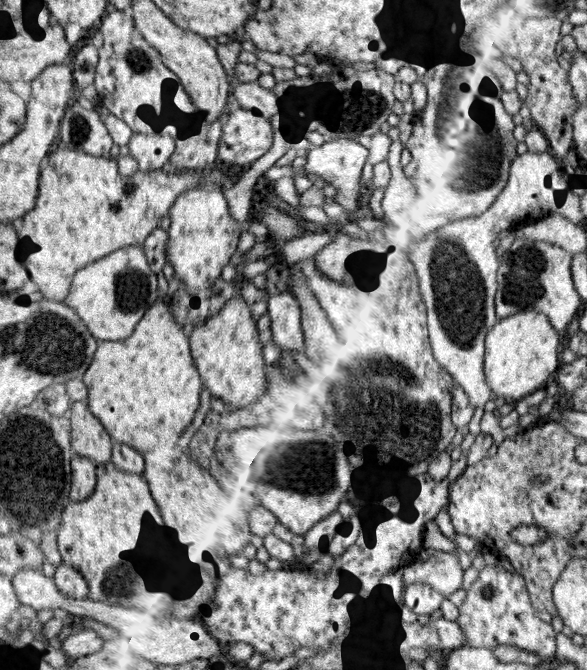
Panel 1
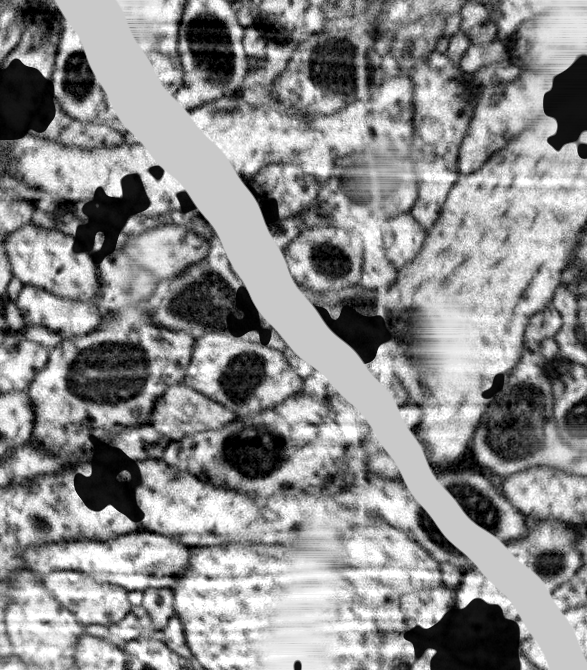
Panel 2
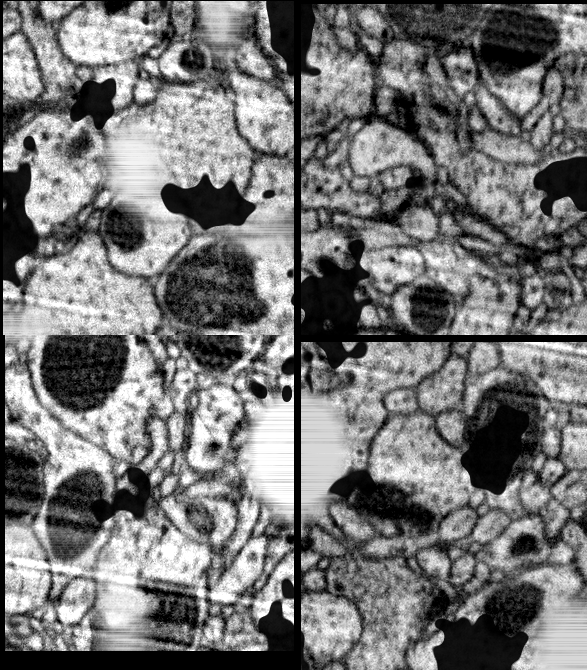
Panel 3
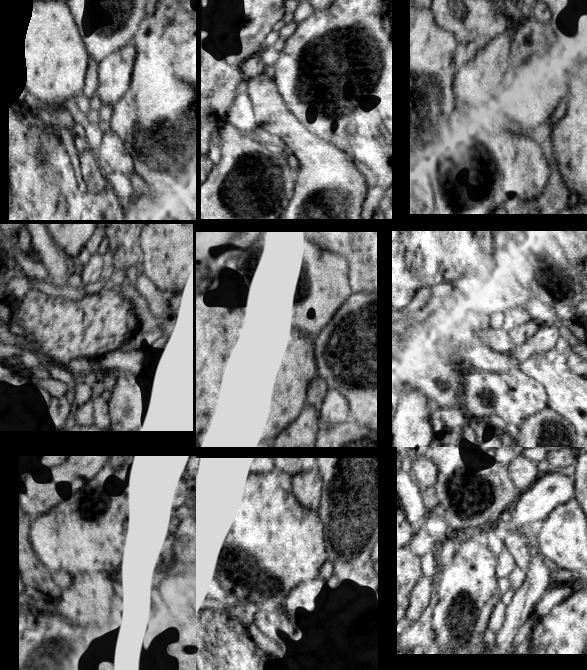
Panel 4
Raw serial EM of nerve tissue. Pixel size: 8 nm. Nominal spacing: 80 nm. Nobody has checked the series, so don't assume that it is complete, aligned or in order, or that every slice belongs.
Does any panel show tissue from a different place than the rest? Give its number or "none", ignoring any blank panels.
2

